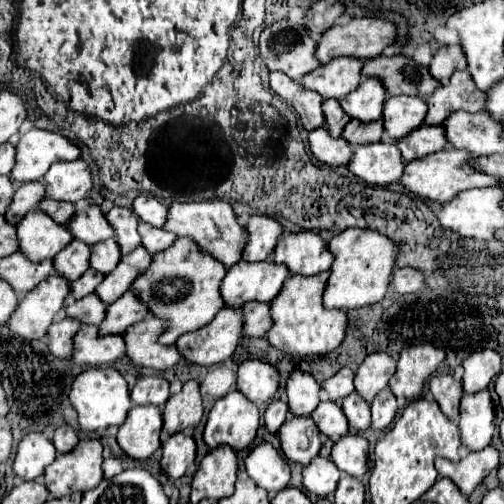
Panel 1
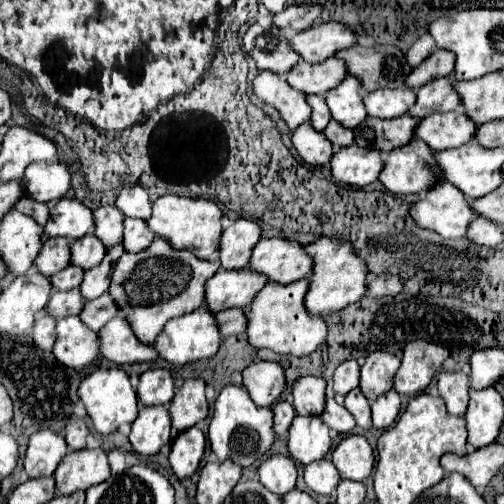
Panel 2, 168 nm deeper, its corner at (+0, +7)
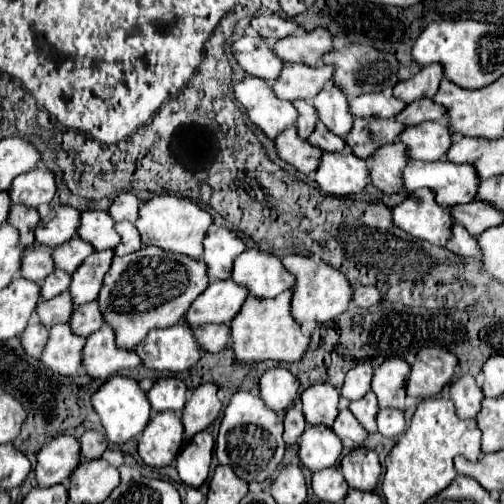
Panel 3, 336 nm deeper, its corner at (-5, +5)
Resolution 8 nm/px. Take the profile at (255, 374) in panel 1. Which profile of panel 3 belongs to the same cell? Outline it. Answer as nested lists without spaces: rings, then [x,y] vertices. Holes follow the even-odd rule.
[[[272,368],[260,378],[260,396],[274,412],[284,412],[296,398],[300,382],[286,368]]]

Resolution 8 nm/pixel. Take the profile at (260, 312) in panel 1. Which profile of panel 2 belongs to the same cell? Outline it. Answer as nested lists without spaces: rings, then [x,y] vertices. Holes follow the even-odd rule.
[[[227,308],[225,312],[217,312],[217,322],[221,334],[227,338],[231,334],[243,334],[247,328],[247,310]]]

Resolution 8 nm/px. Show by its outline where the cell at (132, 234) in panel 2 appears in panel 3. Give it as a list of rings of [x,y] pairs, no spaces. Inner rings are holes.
[[[118,222],[116,224],[116,232],[120,234],[120,244],[114,248],[114,256],[124,256],[124,254],[132,254],[136,250],[142,248],[142,240],[138,230],[134,228],[134,224],[130,222]]]

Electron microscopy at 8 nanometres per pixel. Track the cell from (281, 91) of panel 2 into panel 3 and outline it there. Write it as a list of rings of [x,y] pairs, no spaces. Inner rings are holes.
[[[246,76],[234,84],[234,98],[248,114],[248,120],[272,140],[298,118],[292,102],[278,100],[272,88],[256,76]]]

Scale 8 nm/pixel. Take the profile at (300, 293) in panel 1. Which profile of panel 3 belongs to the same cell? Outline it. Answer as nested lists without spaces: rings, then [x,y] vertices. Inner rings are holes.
[[[286,290],[270,300],[258,300],[254,296],[246,298],[240,312],[230,322],[230,336],[232,336],[230,348],[240,362],[244,364],[262,360],[296,362],[304,356],[310,344],[310,336],[302,334],[300,324],[294,322],[290,314],[290,300],[292,300],[292,290]]]

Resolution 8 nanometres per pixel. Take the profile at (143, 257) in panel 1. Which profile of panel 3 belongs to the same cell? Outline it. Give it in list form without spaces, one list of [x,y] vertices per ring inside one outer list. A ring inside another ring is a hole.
[[[102,250],[90,254],[82,266],[72,274],[72,284],[70,284],[70,296],[76,306],[86,304],[96,300],[98,290],[102,288],[102,278],[110,268],[112,262],[112,250]]]

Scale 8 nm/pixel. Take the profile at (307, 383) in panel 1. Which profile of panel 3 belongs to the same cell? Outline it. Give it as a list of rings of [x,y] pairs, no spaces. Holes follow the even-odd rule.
[[[316,384],[304,390],[302,404],[306,422],[312,426],[332,426],[334,418],[338,416],[338,390],[330,384]]]

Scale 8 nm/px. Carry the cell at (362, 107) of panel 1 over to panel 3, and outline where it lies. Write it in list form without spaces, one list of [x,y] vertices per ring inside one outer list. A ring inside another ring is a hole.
[[[326,86],[318,92],[318,96],[312,100],[314,108],[318,110],[318,120],[334,134],[344,138],[350,132],[350,126],[354,122],[346,96],[336,86]]]

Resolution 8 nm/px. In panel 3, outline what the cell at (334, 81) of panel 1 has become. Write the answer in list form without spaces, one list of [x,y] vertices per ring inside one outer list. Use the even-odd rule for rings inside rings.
[[[286,62],[282,74],[272,82],[272,90],[282,100],[310,100],[332,80],[332,70],[332,66],[302,66]]]

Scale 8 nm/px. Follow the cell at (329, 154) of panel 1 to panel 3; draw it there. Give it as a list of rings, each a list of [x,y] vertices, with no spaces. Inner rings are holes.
[[[294,126],[278,134],[278,138],[274,138],[274,146],[276,146],[276,154],[302,174],[312,174],[320,164],[322,150],[308,144],[306,140],[300,140],[296,136]]]

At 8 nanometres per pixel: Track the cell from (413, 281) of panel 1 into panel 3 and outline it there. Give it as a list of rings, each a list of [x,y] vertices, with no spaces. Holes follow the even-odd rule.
[[[358,286],[354,288],[354,294],[352,294],[352,302],[358,306],[358,308],[370,308],[374,304],[378,304],[382,298],[380,298],[380,292],[374,288],[374,286]]]

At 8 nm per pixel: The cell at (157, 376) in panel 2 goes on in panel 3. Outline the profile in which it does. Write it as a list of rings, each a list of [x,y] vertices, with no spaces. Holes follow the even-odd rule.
[[[160,378],[148,392],[148,400],[156,412],[180,412],[186,404],[186,384],[178,378]]]

